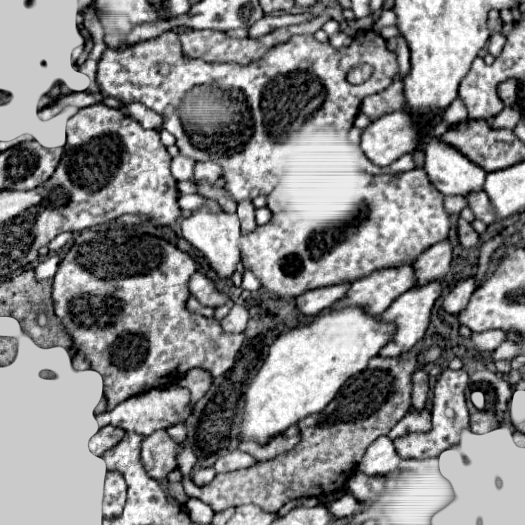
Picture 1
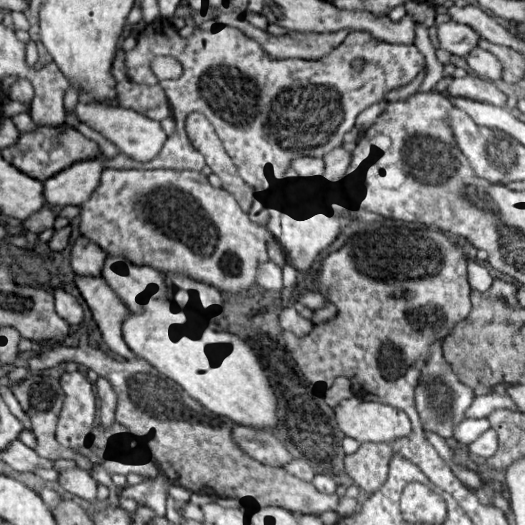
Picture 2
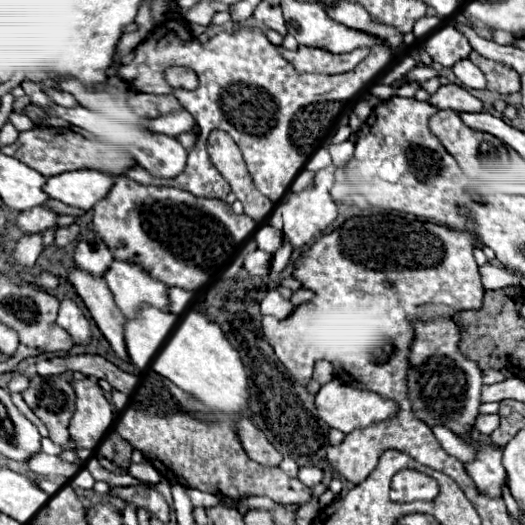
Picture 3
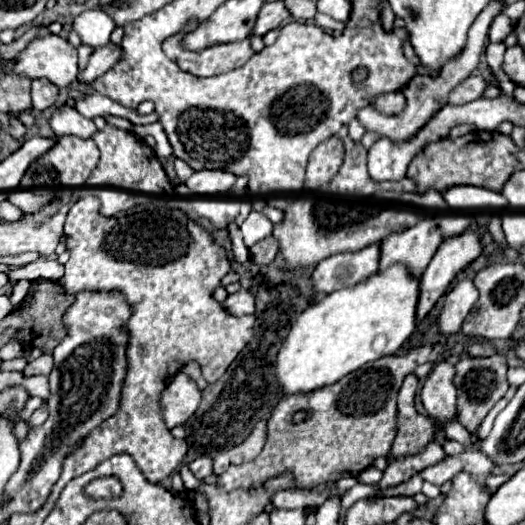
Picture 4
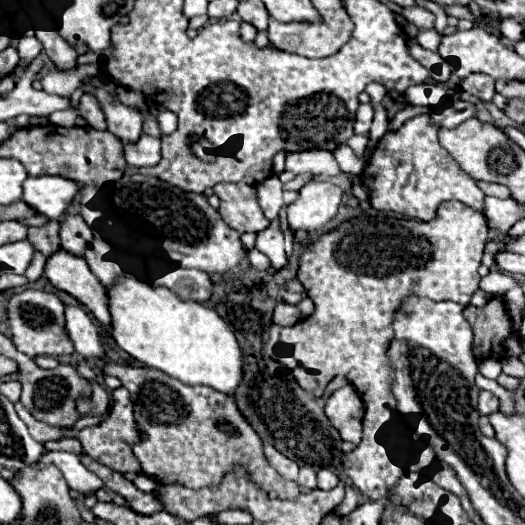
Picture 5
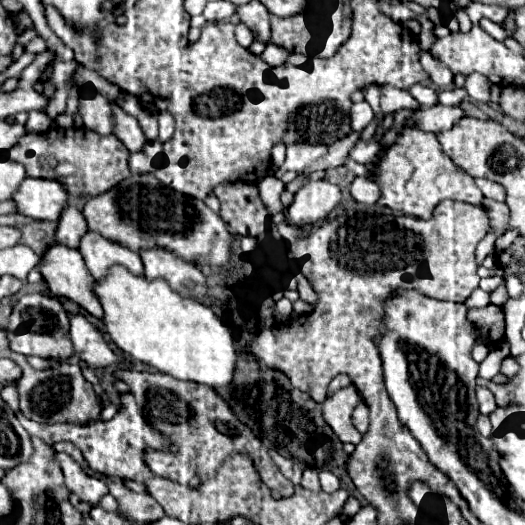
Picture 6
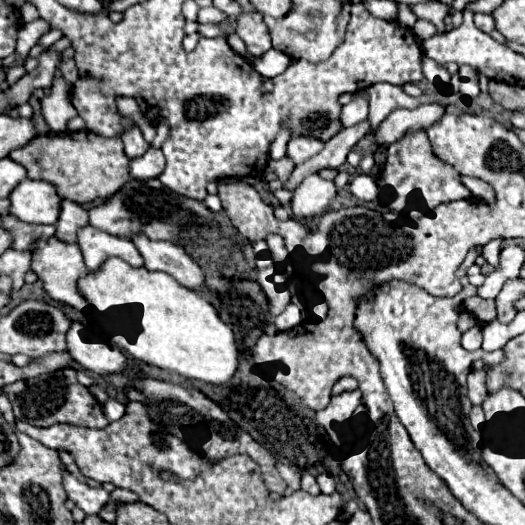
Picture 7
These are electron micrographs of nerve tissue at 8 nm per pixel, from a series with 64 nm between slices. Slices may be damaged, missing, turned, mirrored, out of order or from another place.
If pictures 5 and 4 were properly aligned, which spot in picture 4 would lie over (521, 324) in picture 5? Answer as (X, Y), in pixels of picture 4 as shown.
(14, 307)

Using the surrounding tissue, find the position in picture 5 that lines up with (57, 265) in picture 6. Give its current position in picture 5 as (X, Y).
(57, 265)

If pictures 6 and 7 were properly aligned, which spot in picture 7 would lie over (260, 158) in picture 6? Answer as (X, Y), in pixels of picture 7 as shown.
(258, 158)

